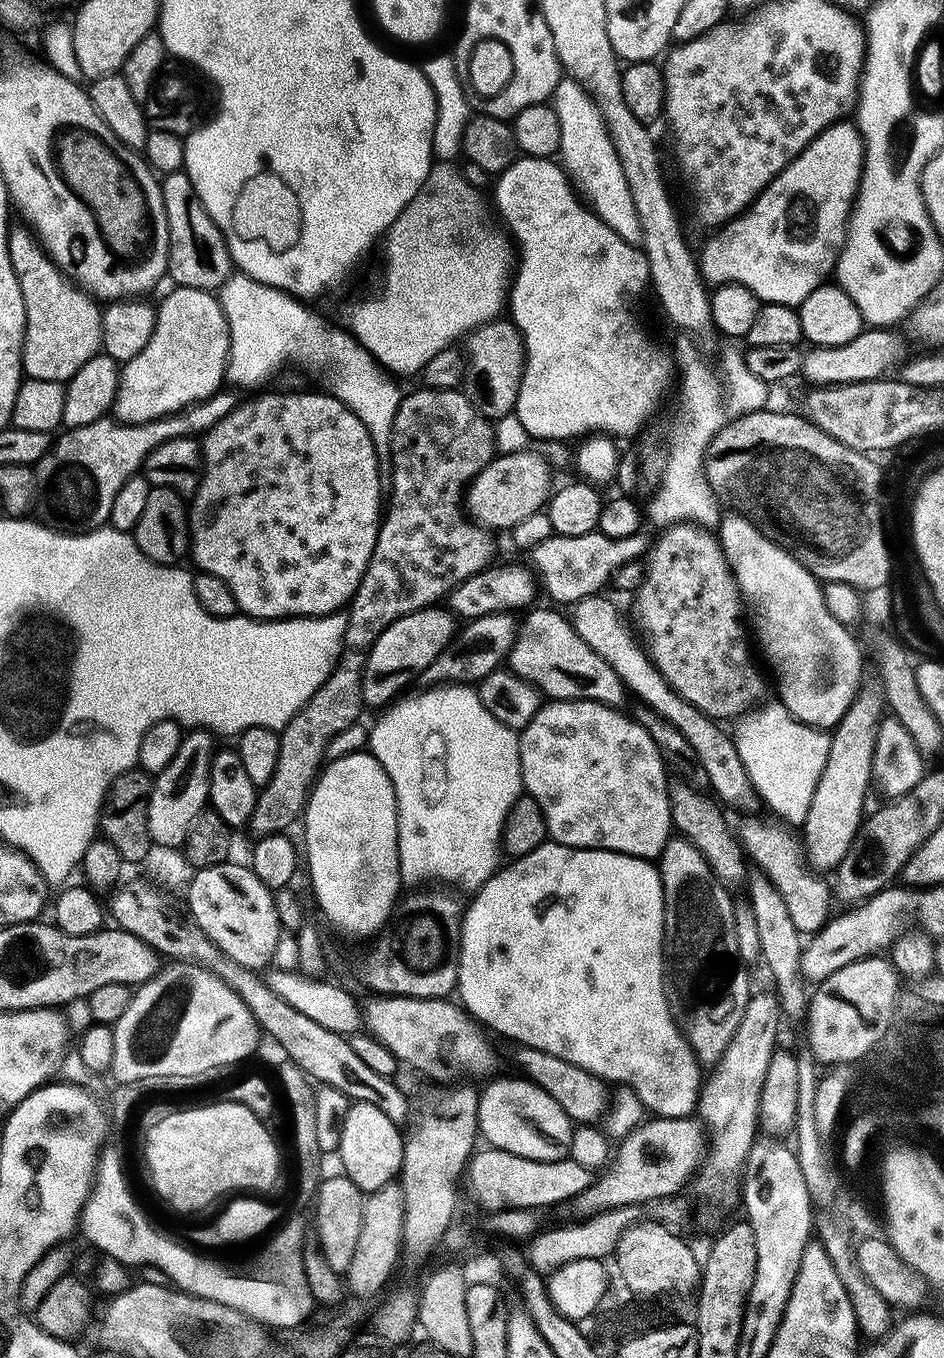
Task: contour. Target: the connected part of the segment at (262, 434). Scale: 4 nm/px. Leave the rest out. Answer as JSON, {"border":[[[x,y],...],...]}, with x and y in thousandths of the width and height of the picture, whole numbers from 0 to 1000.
{"border":[[[284,289],[281,292],[271,292],[260,297],[258,295],[251,297],[247,303],[239,305],[235,311],[214,321],[214,350],[199,374],[201,412],[209,415],[207,418],[211,420],[227,423],[227,426],[235,426],[235,429],[239,429],[239,432],[244,432],[244,435],[248,437],[254,451],[268,457],[304,457],[359,451],[379,434],[396,408],[405,382],[405,339],[398,334],[398,329],[388,314],[383,314],[381,309],[357,292],[343,289]]]}

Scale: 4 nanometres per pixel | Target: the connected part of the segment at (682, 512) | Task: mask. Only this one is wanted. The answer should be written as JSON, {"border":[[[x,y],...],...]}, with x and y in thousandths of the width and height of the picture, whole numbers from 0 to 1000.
{"border":[[[721,248],[720,250],[721,252],[718,252],[715,253],[714,256],[712,256],[712,263],[713,266],[715,267],[715,269],[720,272],[720,275],[718,277],[718,286],[720,283],[720,286],[722,287],[722,292],[725,293],[725,305],[721,306],[718,314],[714,314],[710,317],[710,325],[708,327],[708,330],[706,329],[706,337],[704,337],[704,342],[703,342],[703,347],[701,348],[700,353],[698,356],[696,357],[696,359],[694,360],[695,364],[688,368],[686,370],[686,374],[684,371],[684,381],[686,384],[688,383],[696,388],[696,390],[702,390],[707,388],[712,388],[715,386],[721,386],[721,385],[732,385],[732,386],[738,386],[744,389],[748,389],[751,390],[758,390],[762,390],[763,387],[763,384],[766,380],[766,376],[765,374],[763,374],[761,370],[763,370],[761,364],[755,361],[755,359],[751,356],[751,353],[747,351],[747,346],[746,346],[746,340],[749,338],[749,333],[751,330],[752,325],[755,325],[755,323],[760,321],[764,318],[764,317],[768,314],[768,313],[771,311],[771,310],[774,309],[775,305],[776,306],[783,306],[783,306],[788,306],[791,304],[799,304],[799,303],[804,303],[808,303],[813,300],[813,295],[814,295],[814,287],[816,287],[815,284],[807,281],[803,277],[797,275],[794,272],[792,272],[790,270],[790,265],[789,265],[789,261],[785,259],[785,257],[782,258],[778,254],[779,253],[770,253],[773,253],[771,254],[765,259],[765,270],[767,272],[771,272],[771,281],[773,283],[771,286],[771,297],[768,296],[767,295],[767,284],[765,283],[765,278],[764,277],[756,272],[755,270],[751,268],[750,266],[746,265],[740,259],[740,258],[733,253],[735,253],[730,248]]]}

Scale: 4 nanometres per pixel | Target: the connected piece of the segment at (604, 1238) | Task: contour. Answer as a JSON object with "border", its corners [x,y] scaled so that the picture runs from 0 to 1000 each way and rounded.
{"border":[[[675,887],[647,890],[642,892],[636,892],[631,895],[625,895],[618,899],[595,901],[591,904],[577,904],[558,914],[557,924],[559,929],[573,938],[583,938],[600,929],[612,929],[617,926],[629,926],[643,929],[649,924],[655,918],[655,912],[659,912],[661,906],[679,898],[679,890]]]}

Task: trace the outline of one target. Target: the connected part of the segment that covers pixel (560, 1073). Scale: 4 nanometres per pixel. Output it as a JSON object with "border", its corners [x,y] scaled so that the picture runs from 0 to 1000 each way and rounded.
{"border":[[[546,770],[543,772],[542,781],[554,789],[552,790],[572,802],[578,803],[591,811],[591,814],[599,817],[607,827],[630,827],[644,817],[648,811],[648,801],[643,796],[578,774],[566,773],[555,770]]]}

